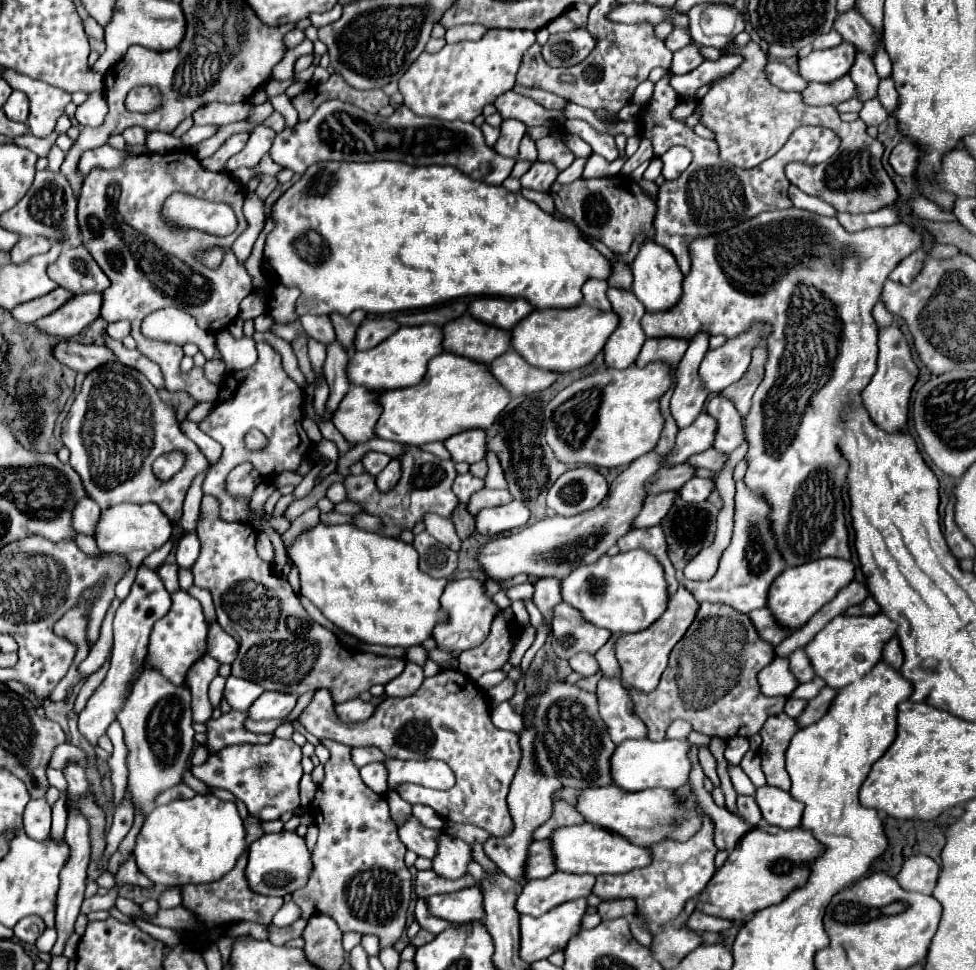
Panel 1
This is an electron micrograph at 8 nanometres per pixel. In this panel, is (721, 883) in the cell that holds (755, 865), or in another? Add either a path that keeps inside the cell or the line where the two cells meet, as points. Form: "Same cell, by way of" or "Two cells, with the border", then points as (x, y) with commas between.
Same cell, by way of (722, 887)

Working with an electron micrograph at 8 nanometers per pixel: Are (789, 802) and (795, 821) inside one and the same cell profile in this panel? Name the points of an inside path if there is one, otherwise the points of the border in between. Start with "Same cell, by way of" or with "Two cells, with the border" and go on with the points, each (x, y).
Same cell, by way of (796, 811)

